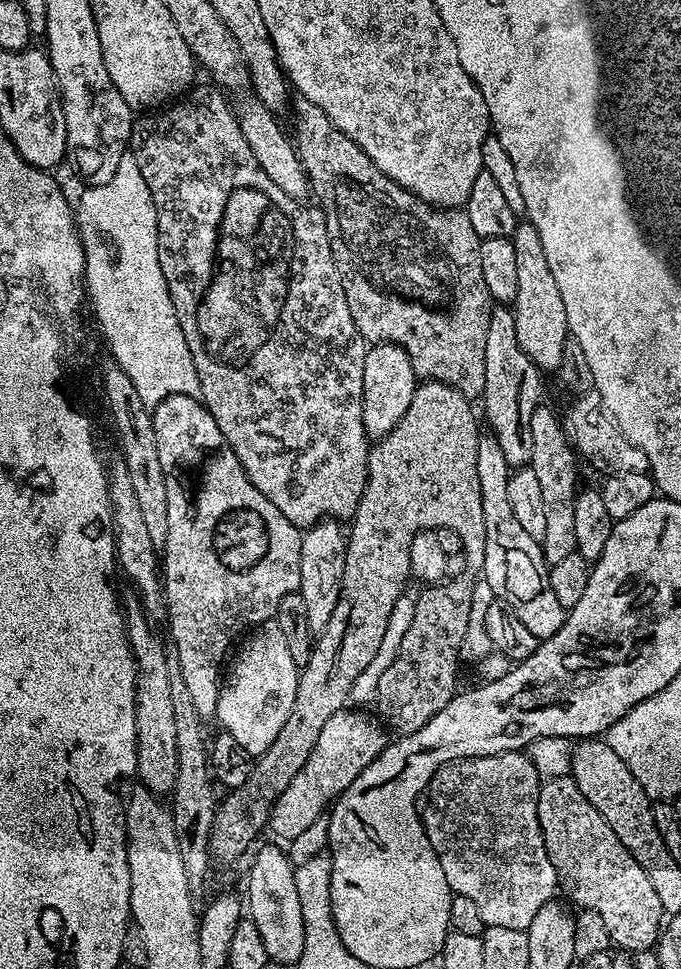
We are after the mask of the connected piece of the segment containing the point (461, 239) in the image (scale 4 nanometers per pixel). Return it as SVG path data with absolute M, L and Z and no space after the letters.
M303 98L297 99L296 104L296 132L294 131L294 143L296 151L300 153L300 163L308 172L308 183L314 196L317 196L319 207L324 209L326 218L326 234L330 238L330 250L334 254L334 266L338 266L338 278L342 278L342 290L346 294L346 306L350 306L350 318L354 318L354 326L358 326L365 341L372 344L396 344L410 358L414 366L414 374L424 382L437 380L443 384L449 384L451 388L457 388L461 394L469 398L476 398L483 393L486 386L486 330L490 326L490 314L494 301L486 290L486 278L482 275L482 250L480 249L480 236L474 234L474 225L470 223L467 211L460 208L434 208L422 198L418 198L413 192L407 192L400 188L398 182L394 182L370 158L366 158L363 150L314 102Z

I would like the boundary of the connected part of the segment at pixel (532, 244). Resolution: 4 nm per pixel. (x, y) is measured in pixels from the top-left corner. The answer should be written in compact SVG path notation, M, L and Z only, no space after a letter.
M531 222L517 223L510 239L518 266L518 294L514 301L518 346L526 350L526 358L530 358L541 373L555 373L562 362L564 344L570 339L566 305L562 302L562 293L558 291L558 281L550 271L550 262L546 262L542 238Z

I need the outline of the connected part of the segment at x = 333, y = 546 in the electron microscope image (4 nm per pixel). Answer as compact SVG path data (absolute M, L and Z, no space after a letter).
M325 518L319 524L313 524L300 537L300 593L302 602L306 602L306 622L310 624L313 634L318 634L330 622L330 614L334 614L334 606L338 606L338 594L340 593L340 579L342 570L346 566L346 543L345 531L335 524L335 519Z

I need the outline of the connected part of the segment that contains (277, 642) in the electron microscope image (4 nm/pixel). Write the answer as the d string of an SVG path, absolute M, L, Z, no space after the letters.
M275 619L251 629L235 652L231 657L232 665L230 660L222 676L214 720L255 758L270 750L274 738L278 738L278 733L282 731L290 715L290 706L294 706L294 694L298 694L300 669L294 658L290 658L286 637Z

